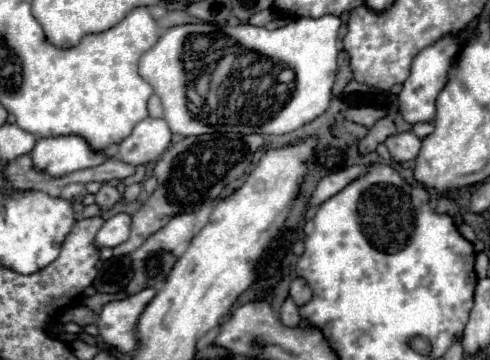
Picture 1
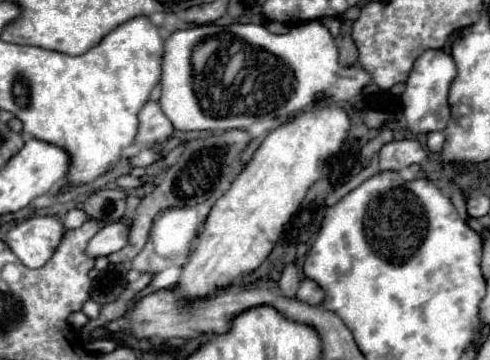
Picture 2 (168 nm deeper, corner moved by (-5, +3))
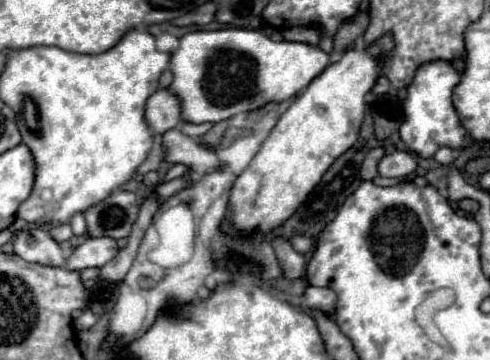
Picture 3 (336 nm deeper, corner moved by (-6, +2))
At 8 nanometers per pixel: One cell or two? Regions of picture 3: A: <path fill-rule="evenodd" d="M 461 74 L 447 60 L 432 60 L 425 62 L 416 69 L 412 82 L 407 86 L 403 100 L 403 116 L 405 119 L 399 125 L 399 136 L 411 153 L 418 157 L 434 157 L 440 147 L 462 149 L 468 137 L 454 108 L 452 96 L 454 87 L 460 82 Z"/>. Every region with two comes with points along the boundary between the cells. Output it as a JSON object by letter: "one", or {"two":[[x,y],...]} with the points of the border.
{"A":"one"}

